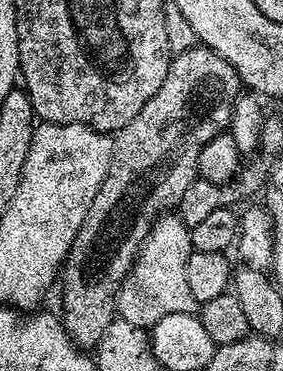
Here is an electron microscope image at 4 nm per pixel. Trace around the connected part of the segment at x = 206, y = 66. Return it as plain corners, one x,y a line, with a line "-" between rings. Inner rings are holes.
197,46
185,52
177,52
171,57
166,78
162,82
162,86
158,86
158,94
154,94
154,98
150,98
150,102
146,102
146,106
142,106
142,110
138,114
138,118
134,118
134,122
130,122
125,128
121,128
119,132
115,133
112,157
110,158
110,170
106,174
106,178
102,182
102,186
98,190
98,194
94,198
94,202
82,222
82,230
78,230
76,240
72,244
72,249
68,252
66,263
62,269
62,284
64,280
64,312
62,311
62,319
64,328
68,332
68,337
70,337
72,343
77,348
81,350
95,349
96,345
100,343
101,338
106,334
106,330
111,326
113,320
117,319
116,292
122,286
125,278
128,277
128,271
131,270
132,264
137,256
139,256
140,248
143,246
146,237
150,234
152,225
156,223
161,214
167,213
179,205
182,194
186,194
186,189
198,178
196,170
198,154
202,150
202,146
206,146
206,142
210,142
222,132
229,131
232,123
232,113
238,103
238,97
241,95
241,92
240,75
234,70
234,66
230,66
230,62
222,59
217,52
211,52
203,46

